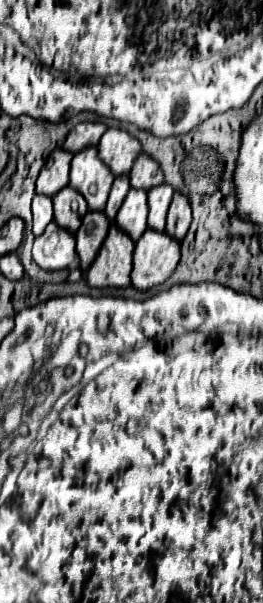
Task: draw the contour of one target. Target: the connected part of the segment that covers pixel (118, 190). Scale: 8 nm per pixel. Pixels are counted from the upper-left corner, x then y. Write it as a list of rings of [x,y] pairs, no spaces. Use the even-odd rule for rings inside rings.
[[[128,174],[116,176],[116,178],[114,178],[114,184],[112,184],[112,190],[110,190],[110,196],[108,196],[108,204],[106,204],[106,208],[104,208],[104,212],[106,212],[106,216],[108,216],[110,220],[114,220],[114,216],[116,216],[116,212],[118,212],[120,204],[124,202],[128,190],[130,190]]]

